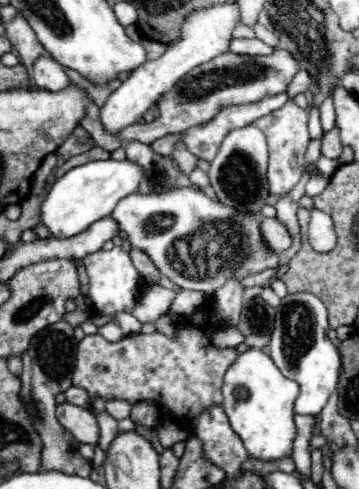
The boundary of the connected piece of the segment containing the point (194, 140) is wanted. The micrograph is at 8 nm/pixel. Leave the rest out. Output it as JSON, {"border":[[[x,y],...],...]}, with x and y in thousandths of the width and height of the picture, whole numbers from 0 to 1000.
{"border":[[[783,190],[783,194],[738,198],[738,202],[727,202],[721,211],[699,211],[699,215],[643,215],[643,219],[621,219],[582,252],[554,256],[554,260],[532,260],[532,264],[521,264],[515,272],[499,272],[499,276],[460,276],[460,280],[437,284],[437,288],[421,297],[421,305],[426,305],[432,313],[443,313],[443,317],[476,317],[482,297],[487,297],[493,288],[510,288],[543,321],[571,325],[571,329],[593,329],[593,321],[604,317],[604,309],[610,309],[610,301],[616,301],[616,288],[627,284],[627,276],[632,276],[638,268],[666,264],[666,260],[682,260],[682,256],[716,247],[721,239],[733,239],[733,235],[766,227],[766,223],[777,223],[777,219],[783,219],[788,211],[799,211],[799,207],[805,207],[805,194],[799,194],[799,190]]]}

